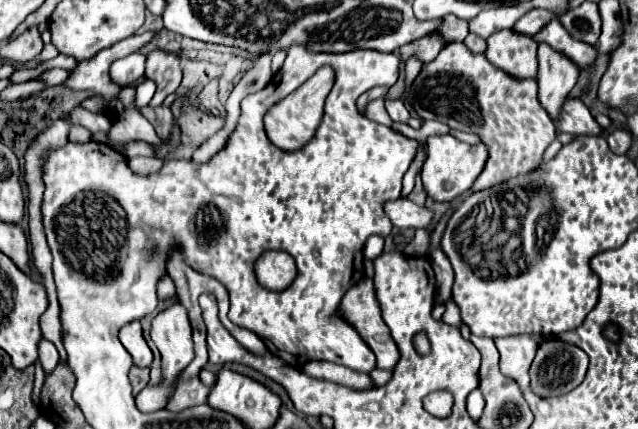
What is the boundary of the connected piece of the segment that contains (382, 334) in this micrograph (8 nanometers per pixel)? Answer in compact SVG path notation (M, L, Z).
M363 280L357 286L349 288L345 298L341 300L341 308L337 314L351 324L363 342L373 350L377 358L377 368L393 370L399 360L399 350L389 334L387 324L381 318L379 304L375 302L373 284Z

